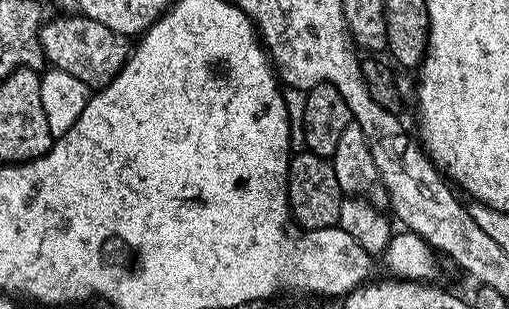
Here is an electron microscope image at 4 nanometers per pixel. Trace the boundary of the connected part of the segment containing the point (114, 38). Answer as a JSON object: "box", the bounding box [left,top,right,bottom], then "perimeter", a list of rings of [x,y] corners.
{"box":[38,16,132,88],"perimeter":[[[85,16],[78,18],[54,18],[43,21],[38,32],[38,42],[42,45],[45,61],[55,70],[68,72],[68,76],[76,76],[76,80],[84,80],[91,88],[107,86],[122,70],[132,49],[127,35],[112,32],[112,28],[104,28],[104,24],[96,24],[96,20]]]}

